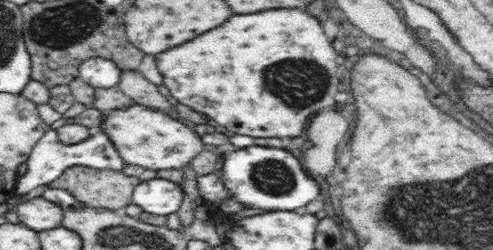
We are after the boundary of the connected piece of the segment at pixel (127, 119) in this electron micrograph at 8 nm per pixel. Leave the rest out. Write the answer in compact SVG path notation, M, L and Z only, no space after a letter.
M136 103L104 112L102 121L98 121L96 127L108 127L112 143L116 143L120 157L128 165L140 165L152 171L182 170L191 163L192 158L207 148L202 142L202 137L191 128L191 125L181 121L176 115L162 113Z

